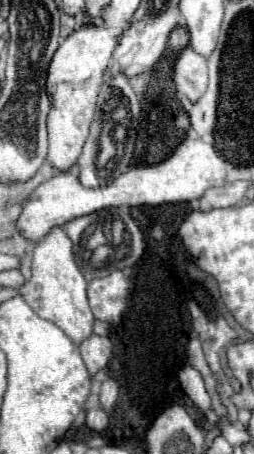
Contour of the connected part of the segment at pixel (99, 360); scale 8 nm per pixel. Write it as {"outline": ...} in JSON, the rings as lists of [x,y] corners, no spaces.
{"outline":[[[93,335],[79,349],[81,349],[81,357],[83,357],[89,373],[93,375],[93,373],[97,373],[99,369],[103,369],[109,363],[113,345],[111,345],[111,339],[109,337]]]}

